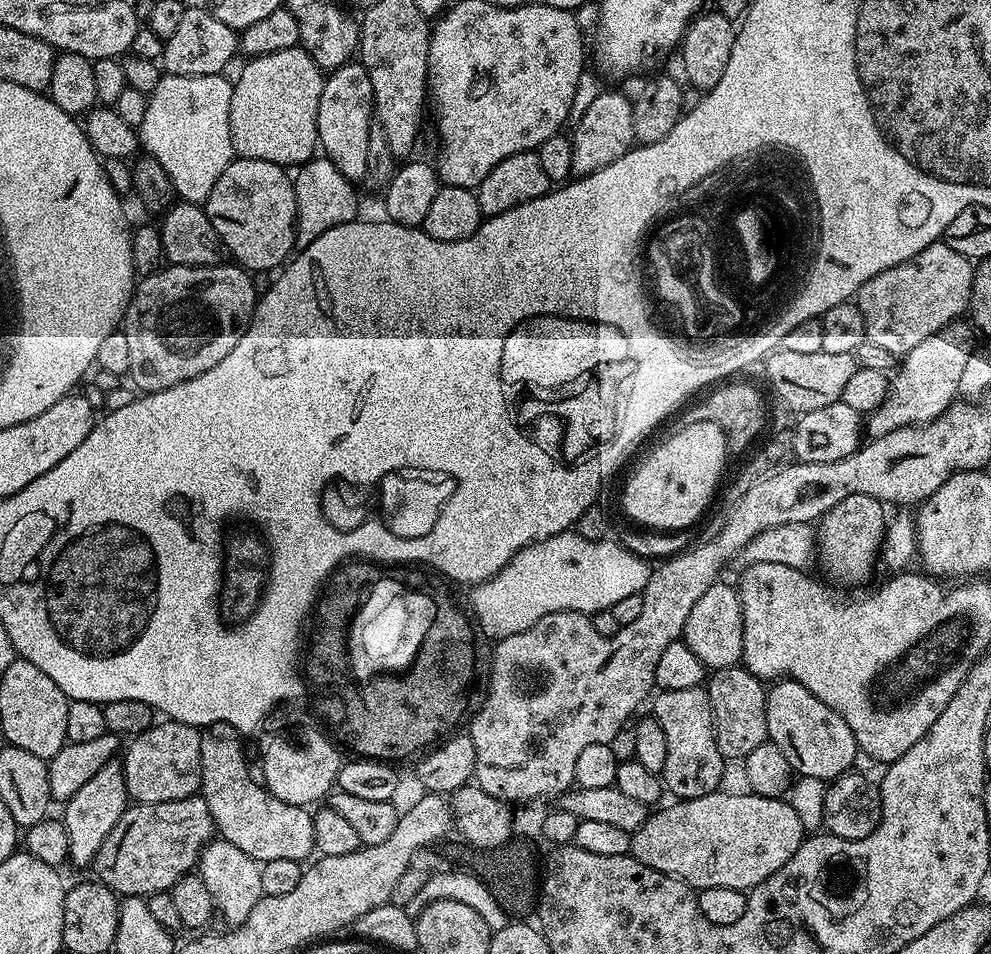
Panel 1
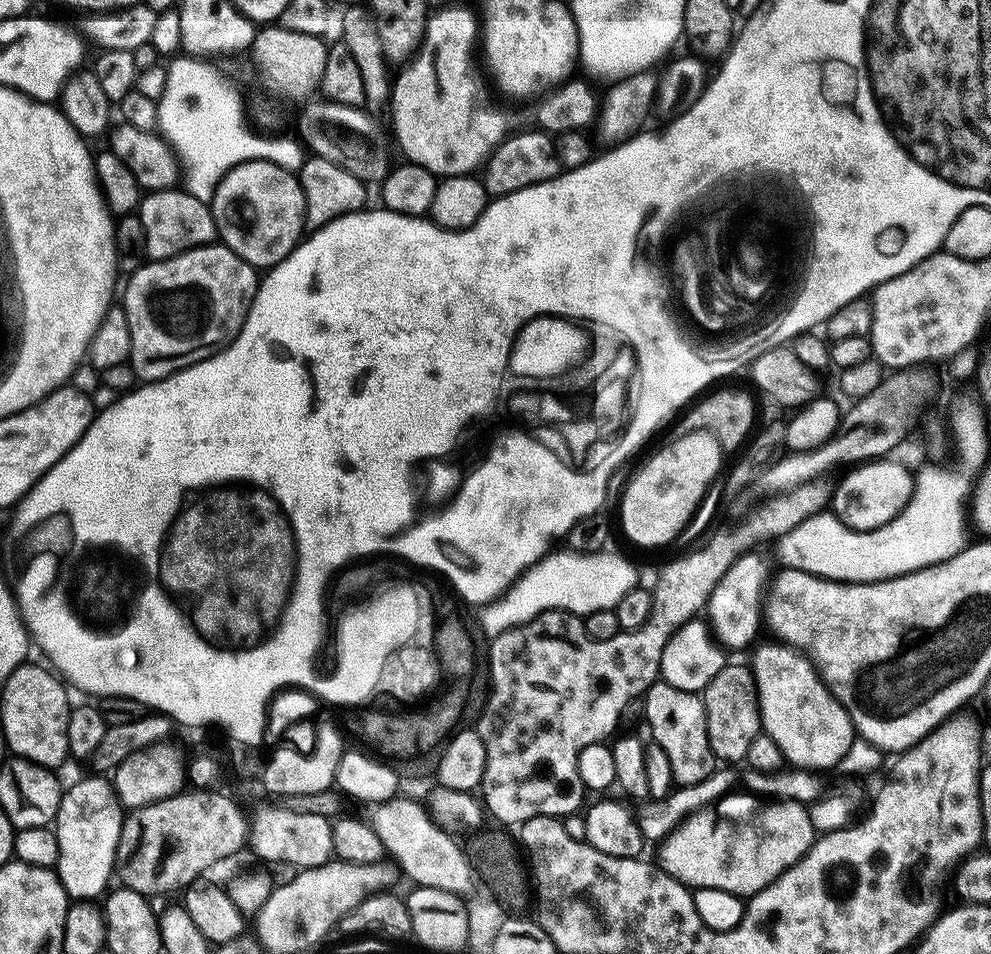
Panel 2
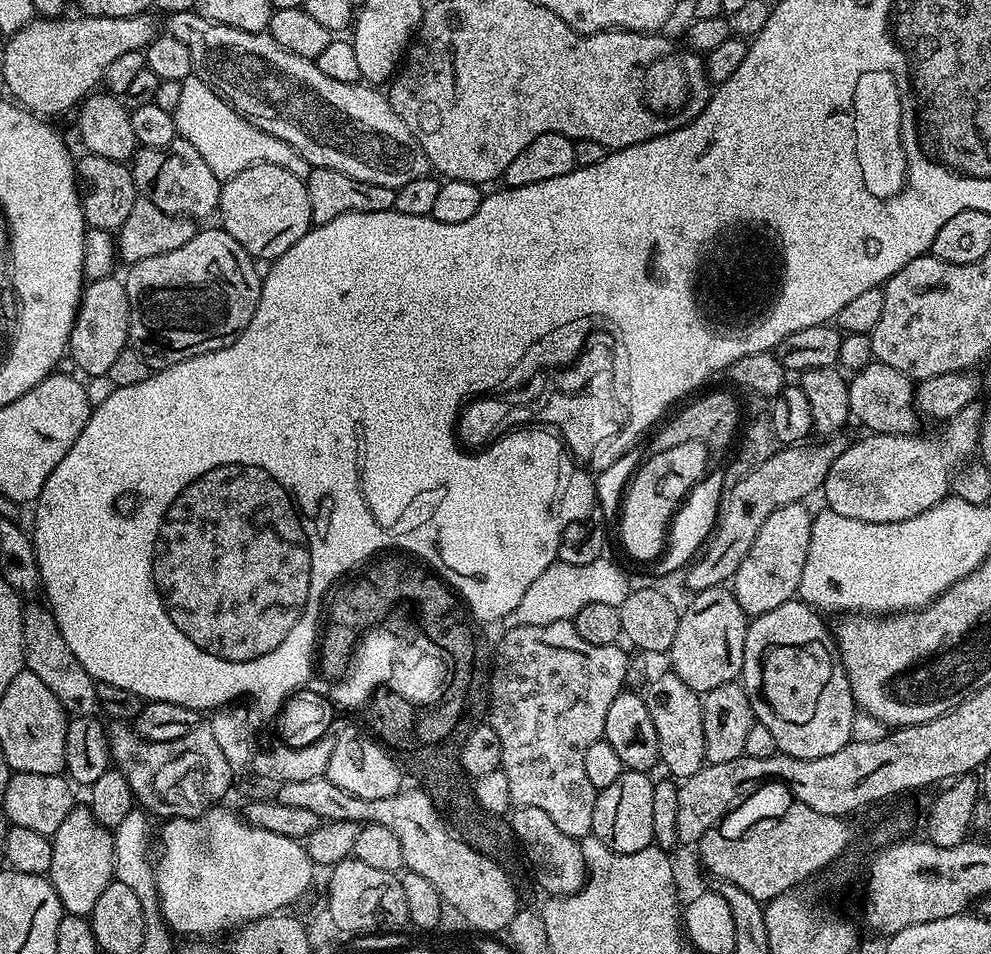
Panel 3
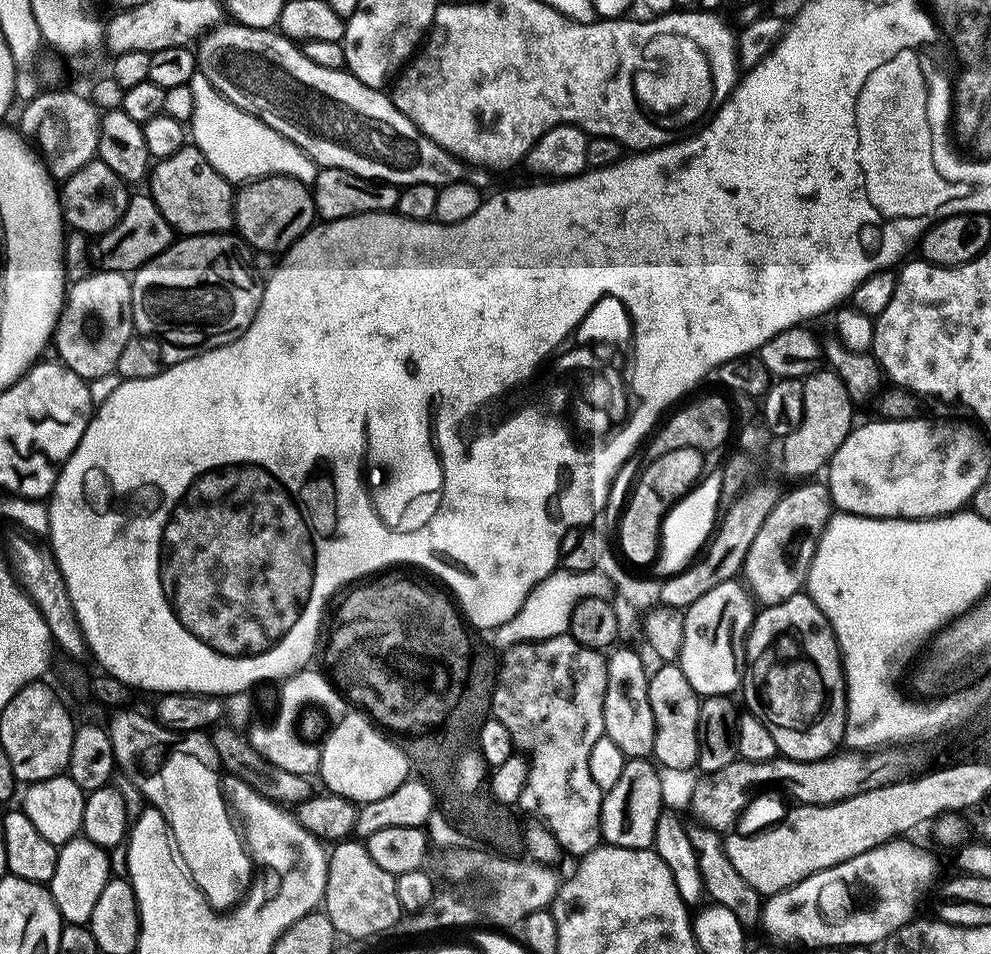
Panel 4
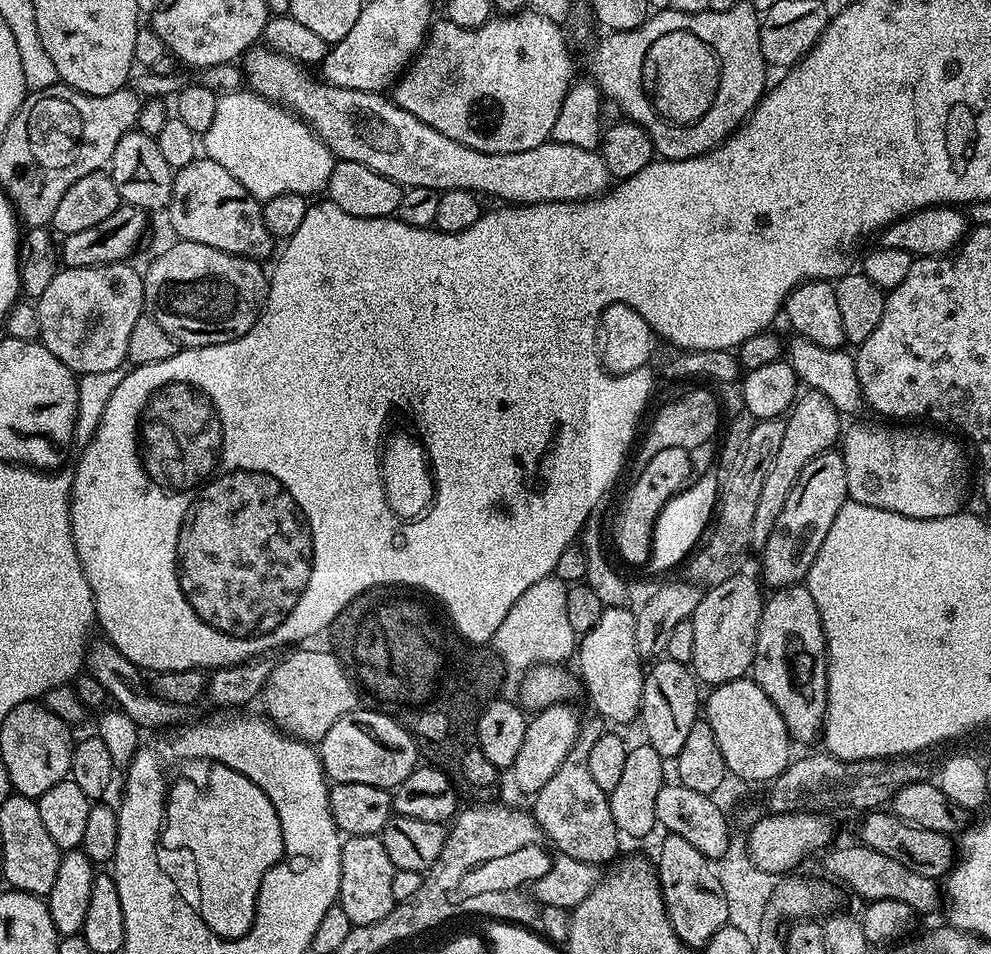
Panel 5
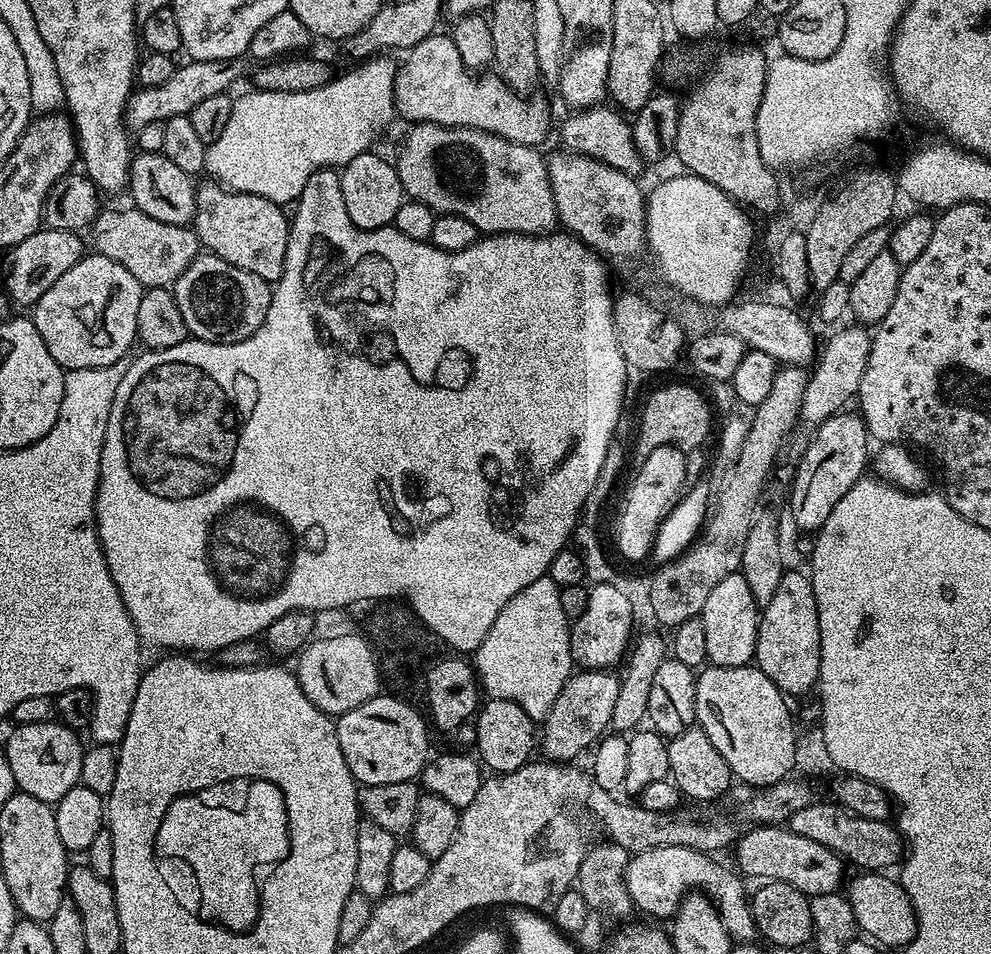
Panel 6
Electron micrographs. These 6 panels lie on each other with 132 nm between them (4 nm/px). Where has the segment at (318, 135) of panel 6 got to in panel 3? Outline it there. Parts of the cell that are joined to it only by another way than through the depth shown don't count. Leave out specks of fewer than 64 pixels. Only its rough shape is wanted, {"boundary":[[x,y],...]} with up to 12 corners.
{"boundary":[[203,78],[181,80],[179,139],[221,182],[251,164],[307,177],[287,140],[244,119]]}

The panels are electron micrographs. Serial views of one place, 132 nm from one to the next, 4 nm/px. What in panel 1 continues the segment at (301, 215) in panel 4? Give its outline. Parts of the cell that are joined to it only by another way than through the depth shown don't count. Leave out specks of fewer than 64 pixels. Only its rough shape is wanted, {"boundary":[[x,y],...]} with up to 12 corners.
{"boundary":[[233,159],[202,206],[252,274],[294,252],[296,185]]}

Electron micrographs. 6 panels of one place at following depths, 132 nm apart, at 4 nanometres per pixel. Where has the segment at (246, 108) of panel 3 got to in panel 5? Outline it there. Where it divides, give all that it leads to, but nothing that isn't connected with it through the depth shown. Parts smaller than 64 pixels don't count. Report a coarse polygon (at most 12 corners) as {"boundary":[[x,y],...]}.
{"boundary":[[263,46],[247,87],[333,157],[405,189],[512,206],[571,204],[610,184],[596,150],[479,152],[387,95],[318,82]]}

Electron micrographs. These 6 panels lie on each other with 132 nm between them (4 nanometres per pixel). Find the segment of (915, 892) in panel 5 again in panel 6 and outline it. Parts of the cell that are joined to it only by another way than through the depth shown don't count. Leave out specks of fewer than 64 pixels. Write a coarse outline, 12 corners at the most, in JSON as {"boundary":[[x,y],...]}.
{"boundary":[[787,826],[752,828],[735,867],[809,898],[840,892],[845,861]]}

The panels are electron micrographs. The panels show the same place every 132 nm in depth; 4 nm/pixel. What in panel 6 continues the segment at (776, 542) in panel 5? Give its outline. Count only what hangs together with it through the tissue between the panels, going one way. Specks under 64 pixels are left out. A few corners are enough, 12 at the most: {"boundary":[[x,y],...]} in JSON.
{"boundary":[[841,410],[800,456],[788,508],[815,533],[865,475],[863,416]]}

